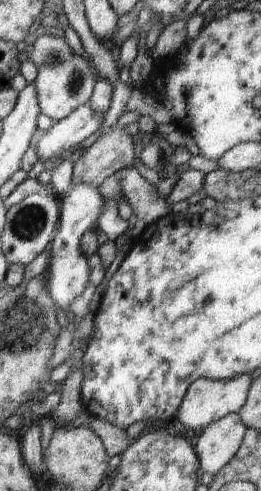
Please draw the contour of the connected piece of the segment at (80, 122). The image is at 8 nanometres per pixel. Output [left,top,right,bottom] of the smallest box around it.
[36,103,103,163]

